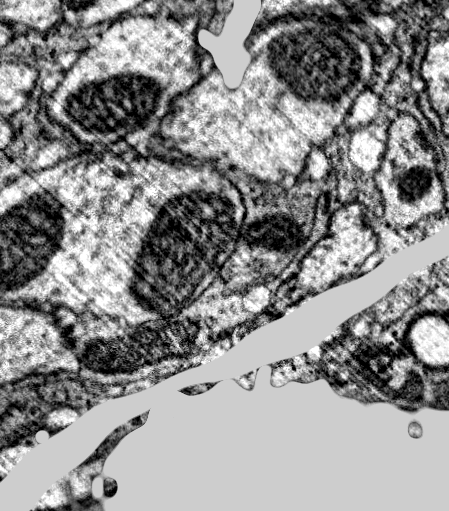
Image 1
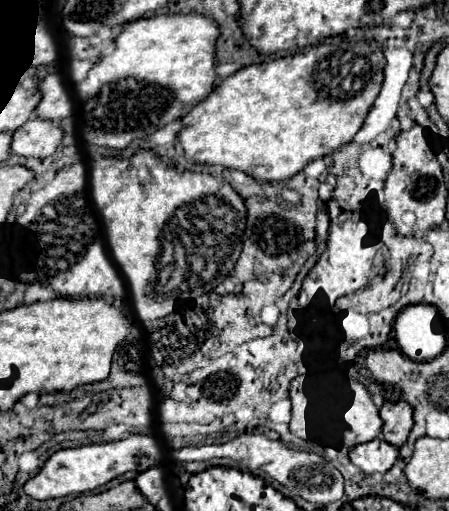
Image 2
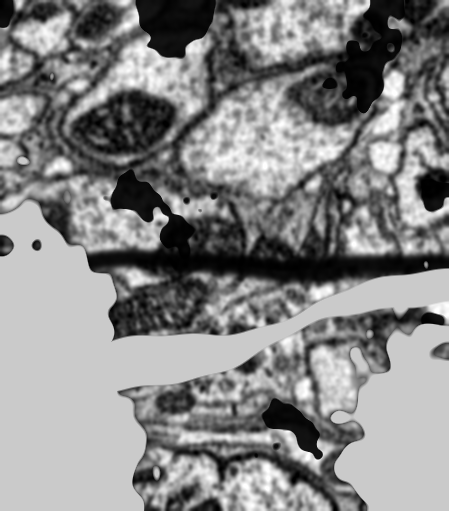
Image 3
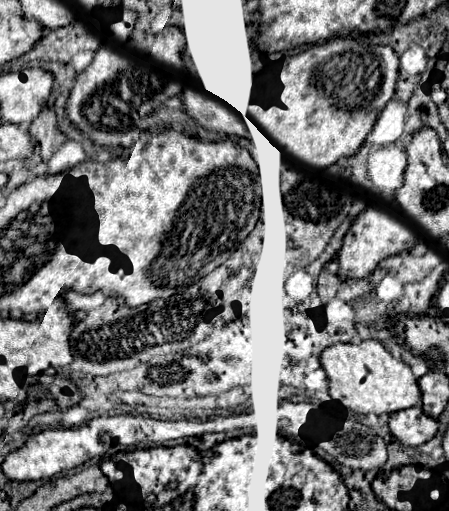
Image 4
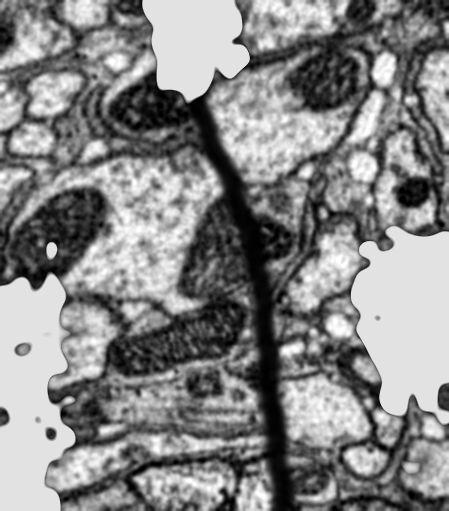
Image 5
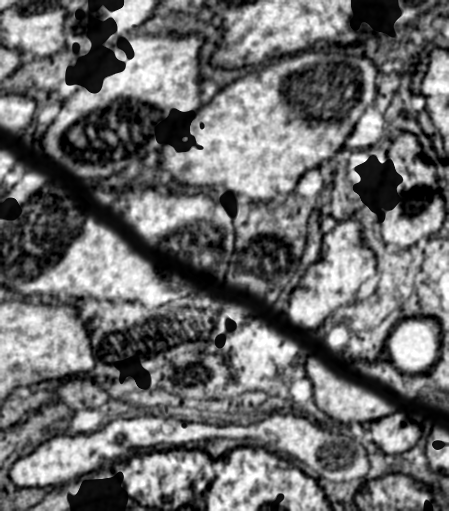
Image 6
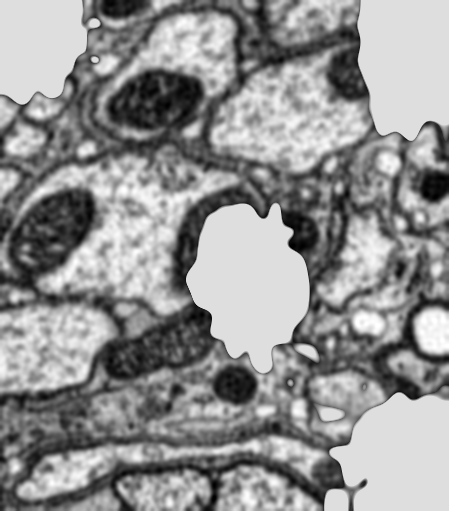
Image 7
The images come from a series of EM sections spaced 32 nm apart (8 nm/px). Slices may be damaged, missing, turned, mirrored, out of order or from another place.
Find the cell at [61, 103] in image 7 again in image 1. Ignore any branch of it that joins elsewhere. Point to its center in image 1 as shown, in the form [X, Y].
[5, 88]

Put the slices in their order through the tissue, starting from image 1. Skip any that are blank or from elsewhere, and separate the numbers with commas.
1, 6, 4, 3, 5, 2, 7

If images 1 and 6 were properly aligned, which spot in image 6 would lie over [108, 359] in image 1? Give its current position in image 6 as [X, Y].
[123, 350]

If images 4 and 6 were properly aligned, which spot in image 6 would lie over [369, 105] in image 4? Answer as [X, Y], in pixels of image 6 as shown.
[350, 112]

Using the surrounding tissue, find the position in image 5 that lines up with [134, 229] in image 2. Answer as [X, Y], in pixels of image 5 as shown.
[176, 220]

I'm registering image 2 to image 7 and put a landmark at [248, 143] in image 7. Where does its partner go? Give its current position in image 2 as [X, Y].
[228, 146]

